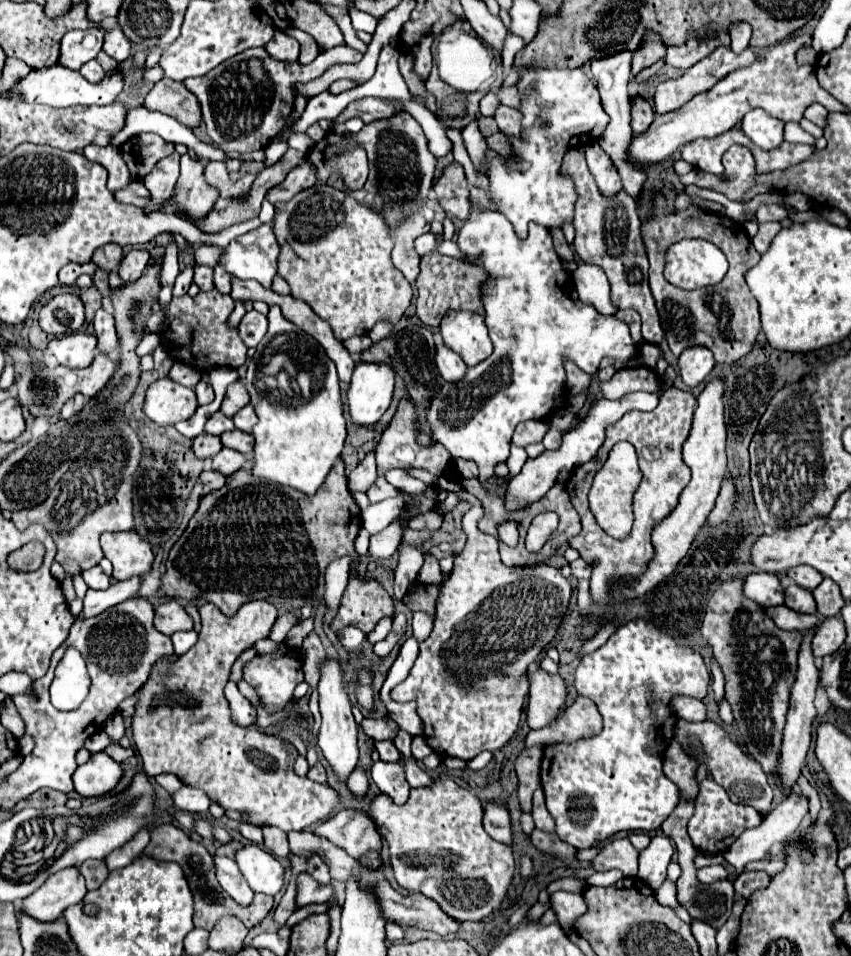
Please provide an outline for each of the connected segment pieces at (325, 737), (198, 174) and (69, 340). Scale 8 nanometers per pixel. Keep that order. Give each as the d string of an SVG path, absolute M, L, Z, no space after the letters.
M326 660L322 664L322 678L318 684L318 694L320 694L320 712L322 712L322 726L318 734L318 746L328 760L332 772L338 776L340 782L344 782L352 770L358 764L358 724L354 722L352 716L352 704L344 692L344 682L342 682L342 672L336 660Z
M188 154L180 158L180 178L174 198L170 204L162 206L162 212L172 212L176 208L186 210L192 218L204 218L214 202L218 200L218 190L204 180L204 164L194 162Z
M82 332L52 338L48 350L66 368L86 368L98 354L96 338L92 334L82 334Z

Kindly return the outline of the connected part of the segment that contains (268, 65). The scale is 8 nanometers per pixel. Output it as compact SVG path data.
M342 44L318 54L314 62L302 66L300 62L274 60L264 48L254 48L222 62L204 76L184 80L184 84L192 94L196 94L202 106L204 124L212 142L224 152L246 154L266 148L268 142L282 130L294 104L294 82L314 80L322 76L330 64L360 62L362 56L362 52Z

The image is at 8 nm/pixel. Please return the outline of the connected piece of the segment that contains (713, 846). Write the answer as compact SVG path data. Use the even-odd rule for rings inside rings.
M710 778L700 782L700 794L696 802L698 802L698 812L694 812L692 818L688 820L688 836L692 838L694 846L706 854L724 852L744 830L754 828L762 822L762 816L754 808L734 804L730 796Z

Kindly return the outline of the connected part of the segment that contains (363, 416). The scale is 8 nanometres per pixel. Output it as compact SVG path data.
M360 362L354 368L348 408L356 424L374 424L386 412L394 394L396 372L386 362Z

